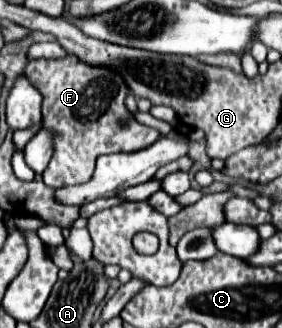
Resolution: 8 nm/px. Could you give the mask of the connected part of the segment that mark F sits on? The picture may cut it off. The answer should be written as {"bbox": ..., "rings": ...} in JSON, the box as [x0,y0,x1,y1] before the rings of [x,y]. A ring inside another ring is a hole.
{"bbox":[25,56,159,188],"rings":[[[73,56],[61,60],[31,60],[25,76],[43,96],[41,122],[43,130],[53,132],[53,158],[43,172],[43,182],[49,188],[83,184],[93,176],[93,166],[99,154],[131,152],[153,144],[159,132],[139,124],[125,108],[129,88],[117,74],[105,68],[85,66]]]}

